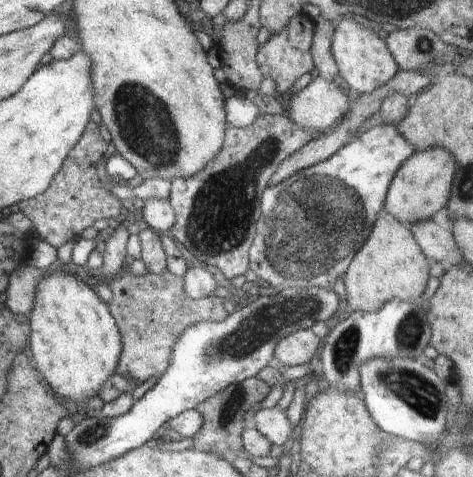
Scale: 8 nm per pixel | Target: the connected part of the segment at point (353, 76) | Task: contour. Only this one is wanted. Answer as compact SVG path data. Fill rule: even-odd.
M343 17L334 28L331 49L338 72L348 83L353 94L368 94L393 79L400 69L387 49L385 40L375 30L358 23L351 17Z

